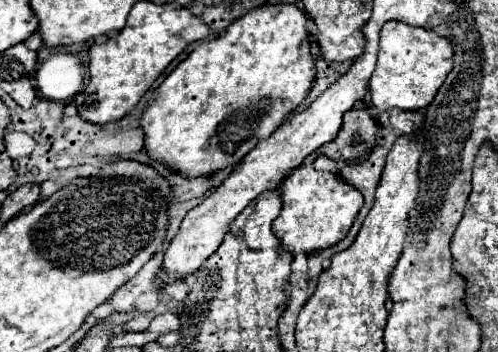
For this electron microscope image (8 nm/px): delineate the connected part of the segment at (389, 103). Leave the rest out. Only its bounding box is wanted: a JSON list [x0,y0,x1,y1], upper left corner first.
[369,21,453,111]

